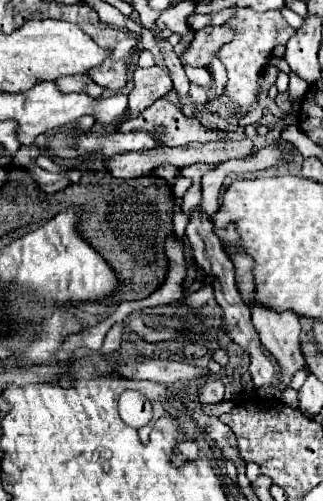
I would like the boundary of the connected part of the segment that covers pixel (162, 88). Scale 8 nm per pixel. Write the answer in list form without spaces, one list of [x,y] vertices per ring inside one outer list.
[[[158,66],[136,68],[132,80],[134,80],[134,88],[128,94],[128,118],[138,116],[142,110],[146,110],[158,98],[162,98],[172,90],[170,74]]]

